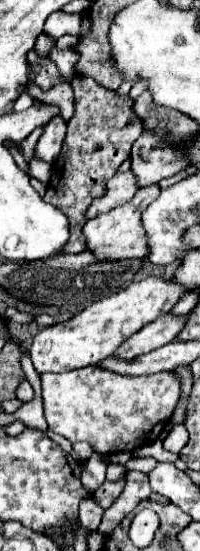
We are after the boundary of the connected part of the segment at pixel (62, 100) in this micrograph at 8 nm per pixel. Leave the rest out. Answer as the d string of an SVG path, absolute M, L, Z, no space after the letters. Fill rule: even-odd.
M62 82L62 84L56 84L50 92L42 92L36 84L30 84L30 96L32 98L38 98L46 104L54 104L60 108L60 116L64 120L70 120L72 114L74 114L74 90L68 82Z

